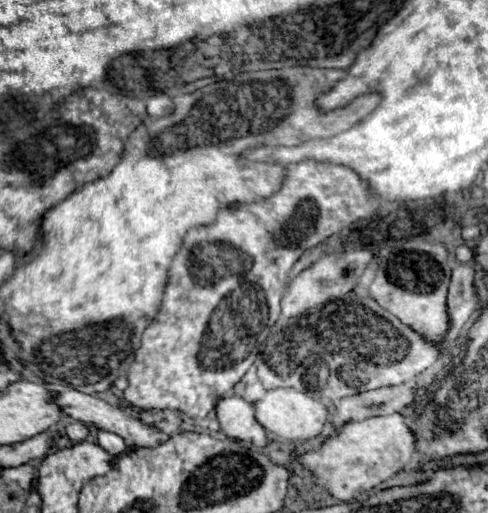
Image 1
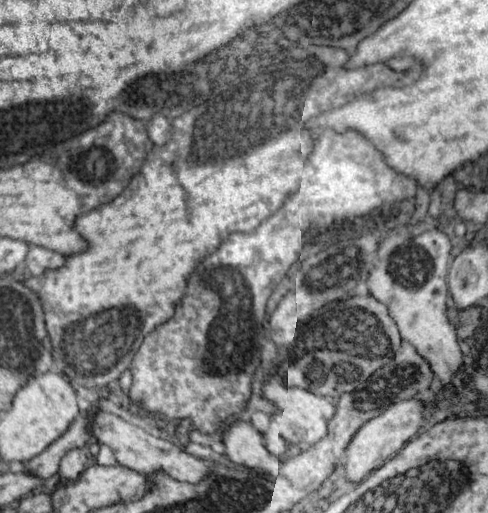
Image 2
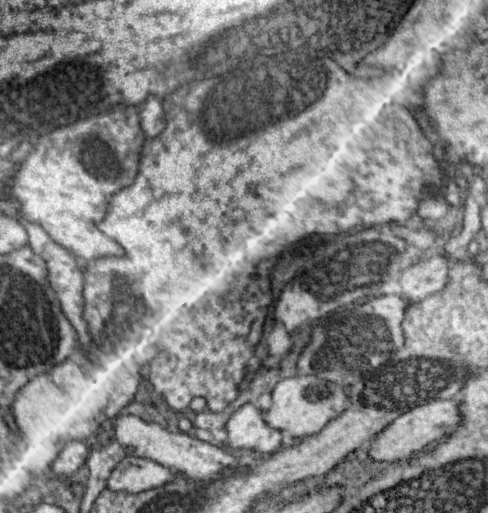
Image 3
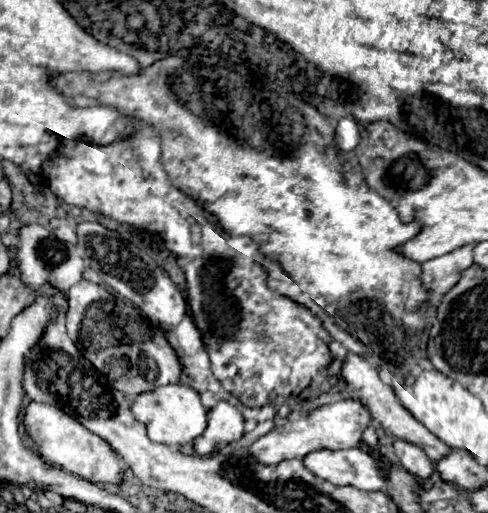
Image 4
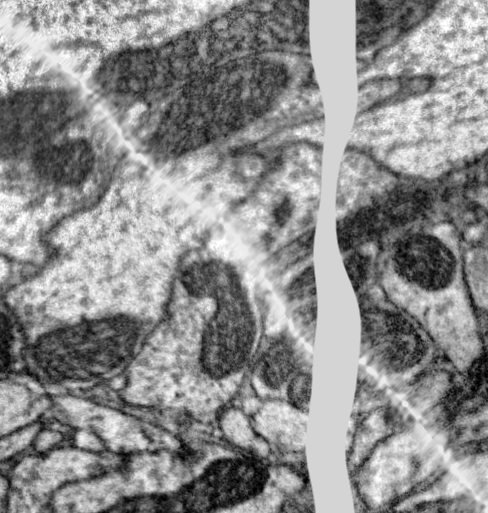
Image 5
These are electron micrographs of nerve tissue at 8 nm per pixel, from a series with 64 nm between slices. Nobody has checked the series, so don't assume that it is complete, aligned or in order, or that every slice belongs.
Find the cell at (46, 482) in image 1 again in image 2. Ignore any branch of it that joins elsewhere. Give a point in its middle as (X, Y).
(97, 487)

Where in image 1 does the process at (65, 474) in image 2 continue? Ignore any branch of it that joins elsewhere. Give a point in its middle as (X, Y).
(77, 432)

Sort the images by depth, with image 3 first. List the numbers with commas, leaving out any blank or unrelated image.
3, 4, 2, 5, 1

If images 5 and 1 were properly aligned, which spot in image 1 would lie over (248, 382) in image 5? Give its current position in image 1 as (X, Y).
(257, 370)

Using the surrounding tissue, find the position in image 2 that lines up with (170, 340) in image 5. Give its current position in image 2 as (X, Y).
(162, 340)

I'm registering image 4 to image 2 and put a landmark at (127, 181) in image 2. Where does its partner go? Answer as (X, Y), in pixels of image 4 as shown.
(381, 187)

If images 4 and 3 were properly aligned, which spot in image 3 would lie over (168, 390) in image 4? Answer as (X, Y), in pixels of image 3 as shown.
(302, 381)

